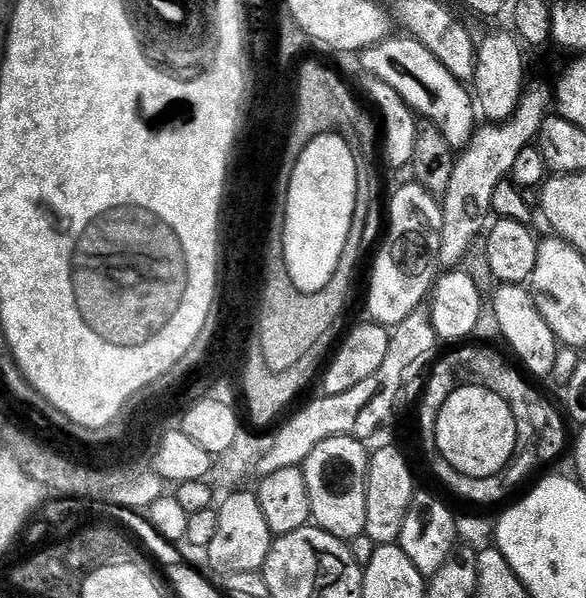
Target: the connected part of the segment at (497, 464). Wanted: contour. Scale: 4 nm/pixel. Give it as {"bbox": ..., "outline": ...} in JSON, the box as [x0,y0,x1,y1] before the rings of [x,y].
{"bbox":[433,384,521,482],"outline":[[[466,384],[455,391],[459,396],[477,396],[479,402],[493,404],[493,420],[443,420],[437,418],[433,429],[433,441],[439,447],[438,455],[446,460],[452,469],[455,468],[463,476],[472,476],[475,482],[488,480],[509,463],[516,459],[515,447],[521,444],[517,434],[517,422],[513,418],[513,410],[493,390],[482,388],[476,384]]]}

